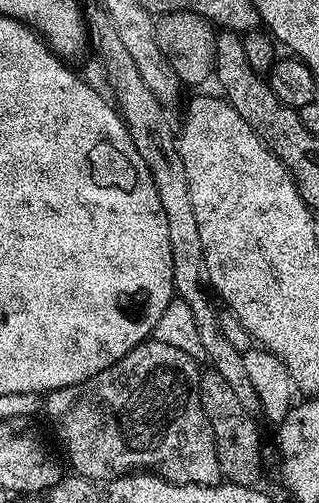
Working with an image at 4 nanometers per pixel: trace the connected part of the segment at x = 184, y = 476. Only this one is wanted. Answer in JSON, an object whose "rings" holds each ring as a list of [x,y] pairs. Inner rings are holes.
{"rings":[[[150,339],[141,342],[131,351],[127,351],[127,355],[123,355],[123,359],[119,359],[111,367],[99,371],[99,375],[95,375],[83,383],[75,383],[62,389],[54,389],[52,393],[44,398],[43,413],[44,416],[49,416],[49,421],[53,424],[53,429],[57,432],[57,437],[61,440],[61,445],[65,448],[70,463],[73,464],[72,472],[74,474],[98,482],[114,481],[117,477],[123,477],[138,471],[148,471],[162,477],[164,481],[173,481],[177,485],[220,485],[223,478],[219,467],[219,455],[215,447],[215,435],[211,431],[211,423],[207,419],[207,415],[203,411],[203,403],[199,399],[201,375],[202,370],[199,368],[198,362],[193,361],[187,355],[183,355],[183,351],[179,351],[175,347],[167,347],[167,343],[159,343]]]}

